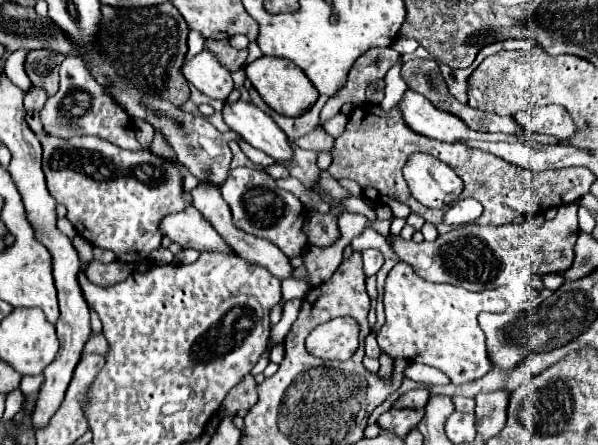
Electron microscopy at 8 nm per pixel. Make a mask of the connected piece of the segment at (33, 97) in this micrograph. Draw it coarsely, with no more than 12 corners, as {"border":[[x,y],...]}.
{"border":[[32,86],[24,96],[26,110],[40,110],[48,94]]}

